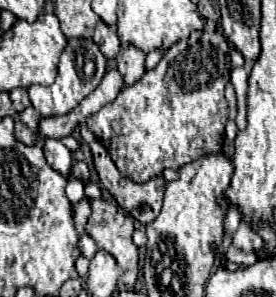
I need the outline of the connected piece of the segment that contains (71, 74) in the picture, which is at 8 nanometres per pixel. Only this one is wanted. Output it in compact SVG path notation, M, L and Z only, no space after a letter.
M70 39L66 49L60 55L60 65L58 65L58 77L52 85L42 87L42 85L30 85L28 93L30 93L30 101L34 105L34 109L38 109L38 113L42 117L58 117L58 115L66 115L68 111L72 111L86 95L90 95L98 83L102 81L106 73L106 57L100 53L100 49L96 47L96 43L92 39Z

